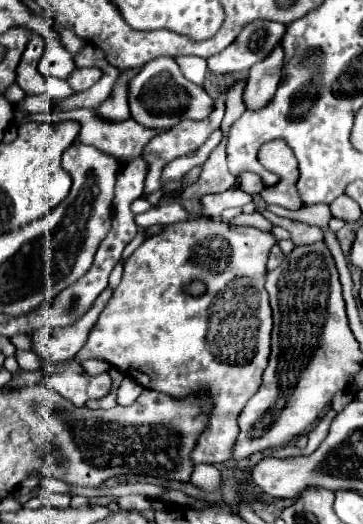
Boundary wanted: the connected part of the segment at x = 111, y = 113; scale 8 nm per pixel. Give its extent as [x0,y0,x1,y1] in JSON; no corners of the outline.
[95,69,137,123]

